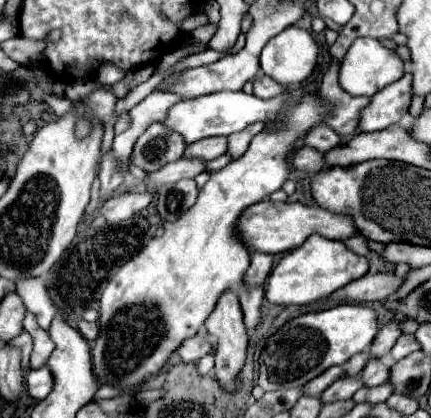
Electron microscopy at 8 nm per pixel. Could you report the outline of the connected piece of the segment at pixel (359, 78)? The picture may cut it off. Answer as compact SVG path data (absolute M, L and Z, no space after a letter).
M359 39L351 45L351 49L347 51L341 69L339 69L339 83L341 87L351 93L351 95L365 95L365 97L373 97L375 93L379 93L383 87L399 81L399 77L403 77L405 67L403 61L399 59L399 55L393 49L383 47L377 39Z

